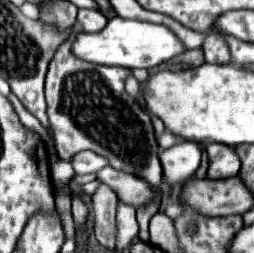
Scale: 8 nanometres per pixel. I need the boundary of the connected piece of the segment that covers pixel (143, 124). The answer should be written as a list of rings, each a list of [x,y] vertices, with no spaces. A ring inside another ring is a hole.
[[[73,33],[71,39],[57,49],[45,79],[47,115],[59,157],[63,161],[71,161],[75,153],[89,149],[107,157],[111,167],[133,173],[149,185],[159,187],[163,183],[163,171],[151,117],[125,91],[125,79],[131,71],[123,67],[103,67],[77,61],[71,53],[71,41],[75,35],[77,33]]]

